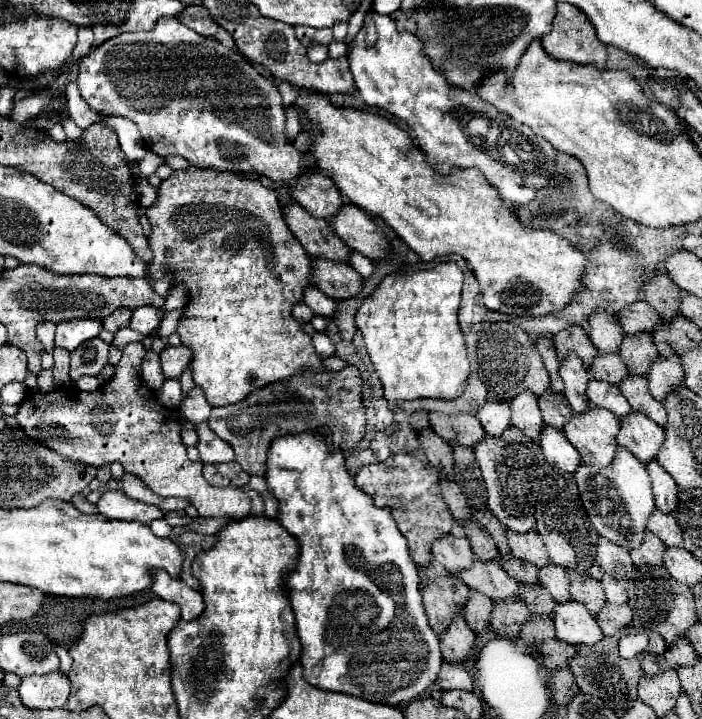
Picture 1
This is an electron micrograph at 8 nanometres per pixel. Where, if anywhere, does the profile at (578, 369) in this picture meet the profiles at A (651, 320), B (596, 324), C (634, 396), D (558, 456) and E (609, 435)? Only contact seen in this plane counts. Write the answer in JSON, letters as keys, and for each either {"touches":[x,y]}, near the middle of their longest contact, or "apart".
{"A":"apart","B":"apart","C":"apart","D":"apart","E":{"touches":[583,410]}}

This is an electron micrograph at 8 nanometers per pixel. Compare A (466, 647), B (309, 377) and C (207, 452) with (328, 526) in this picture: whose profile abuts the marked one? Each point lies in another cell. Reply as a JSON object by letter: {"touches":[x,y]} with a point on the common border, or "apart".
{"A":{"touches":[440,649]},"B":{"touches":[283,436]},"C":"apart"}

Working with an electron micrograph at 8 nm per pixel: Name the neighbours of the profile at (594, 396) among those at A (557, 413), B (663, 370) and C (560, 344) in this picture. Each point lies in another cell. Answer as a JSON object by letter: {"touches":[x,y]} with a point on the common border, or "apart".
{"A":"apart","B":"apart","C":"apart"}

